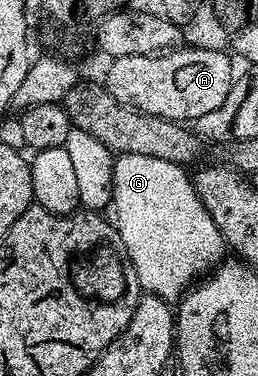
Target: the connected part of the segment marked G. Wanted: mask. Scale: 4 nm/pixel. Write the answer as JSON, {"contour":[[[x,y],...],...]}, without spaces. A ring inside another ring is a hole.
{"contour":[[[126,154],[117,156],[112,167],[114,222],[141,290],[177,302],[202,271],[215,268],[225,258],[224,238],[181,164]]]}

